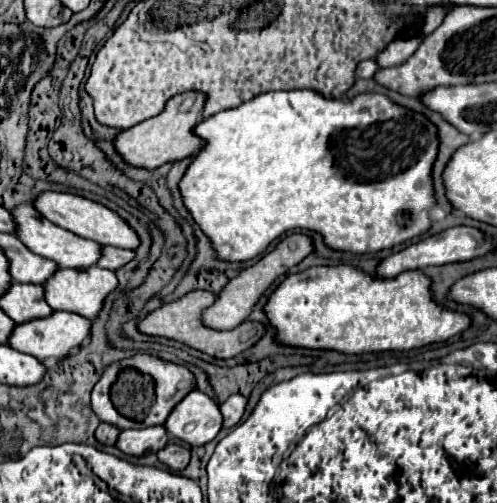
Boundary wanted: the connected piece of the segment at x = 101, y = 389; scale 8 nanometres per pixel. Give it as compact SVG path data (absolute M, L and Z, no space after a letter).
M138 355L126 361L146 359L146 371L140 367L126 367L120 361L110 365L92 391L92 409L104 423L112 423L118 429L142 429L152 425L164 425L170 411L194 389L194 375L184 365L160 361L156 357Z

